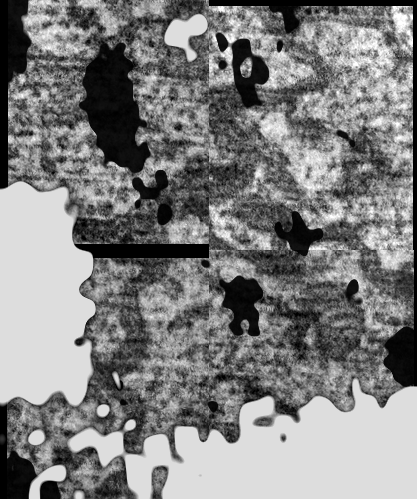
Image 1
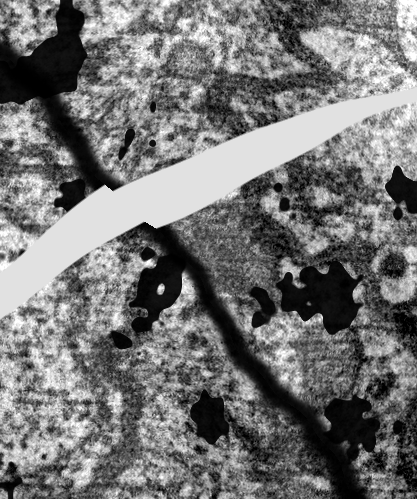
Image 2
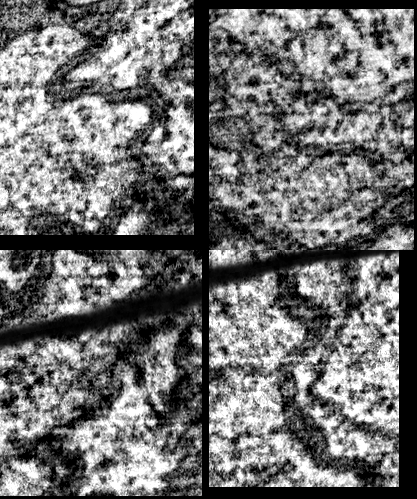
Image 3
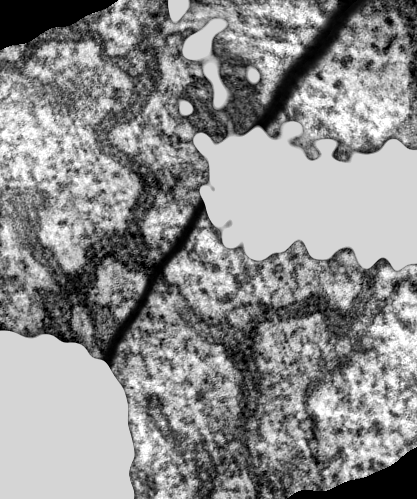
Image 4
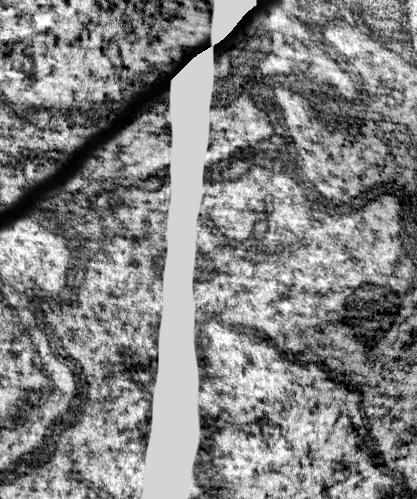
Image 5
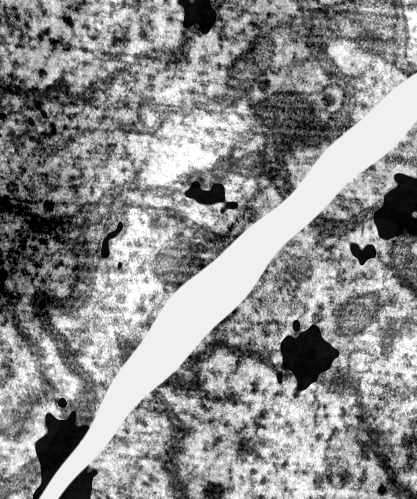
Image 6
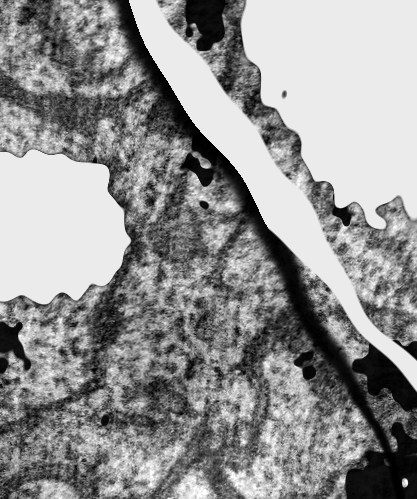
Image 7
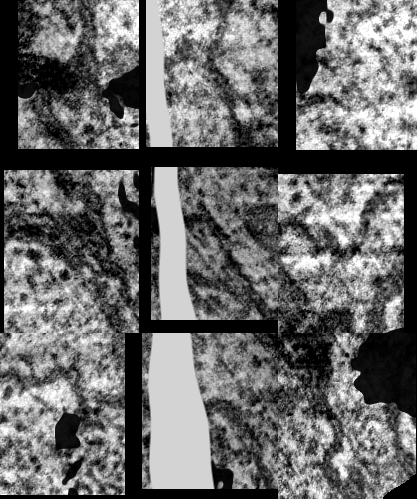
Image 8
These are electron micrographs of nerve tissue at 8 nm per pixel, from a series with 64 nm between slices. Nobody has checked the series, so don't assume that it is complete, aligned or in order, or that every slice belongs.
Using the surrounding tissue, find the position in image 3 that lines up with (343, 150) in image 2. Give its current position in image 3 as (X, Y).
(57, 128)

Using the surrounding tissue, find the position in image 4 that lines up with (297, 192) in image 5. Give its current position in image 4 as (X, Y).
(148, 211)

